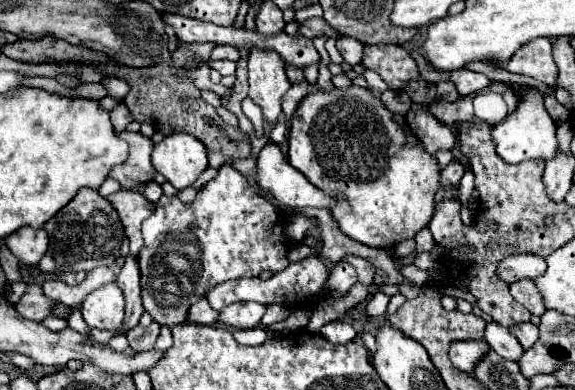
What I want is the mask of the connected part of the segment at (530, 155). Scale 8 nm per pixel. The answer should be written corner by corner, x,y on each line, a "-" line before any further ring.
526,91
522,93
522,103
513,113
508,115
498,125
492,127
492,141
496,143
496,153
506,163
522,163
528,159
554,159
558,155
558,139
556,139
556,125
544,109
542,93
540,91

